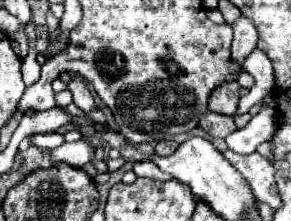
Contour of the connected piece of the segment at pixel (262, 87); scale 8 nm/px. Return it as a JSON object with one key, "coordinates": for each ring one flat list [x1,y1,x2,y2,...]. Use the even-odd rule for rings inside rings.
{"coordinates":[[255,47,255,49,251,51,251,55,245,59,243,69,245,69,247,73,251,73,257,83,255,83,255,87,253,87,247,95,241,97,239,109,236,111,238,115,249,113,249,109,251,109,259,99,263,99,267,93,271,93,271,87,273,87,273,65,271,65,271,59,269,59,267,53,261,51,259,47]]}

